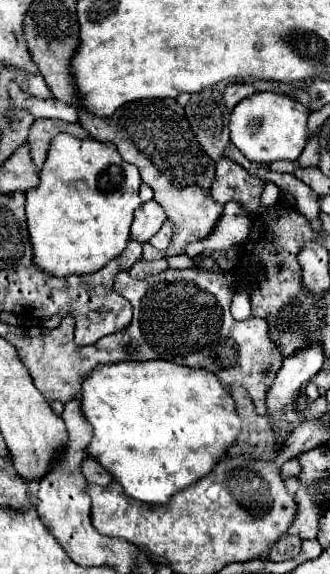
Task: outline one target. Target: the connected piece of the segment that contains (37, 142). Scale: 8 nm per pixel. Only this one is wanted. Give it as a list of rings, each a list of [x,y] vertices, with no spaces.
[[[35,120],[33,122],[27,146],[31,150],[31,160],[35,162],[37,168],[41,168],[45,158],[47,158],[47,148],[49,148],[51,138],[61,134],[61,132],[67,132],[75,138],[87,138],[89,136],[87,130],[83,130],[79,124],[65,124],[59,120]]]

